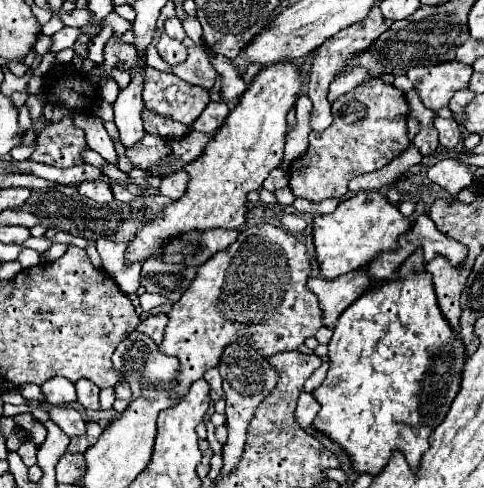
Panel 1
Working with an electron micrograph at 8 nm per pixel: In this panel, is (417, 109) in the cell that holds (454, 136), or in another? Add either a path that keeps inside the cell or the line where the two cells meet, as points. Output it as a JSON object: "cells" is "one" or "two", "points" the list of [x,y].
{"cells":"two","points":[[437,115],[434,120],[434,126],[438,129],[439,132],[439,145]]}

